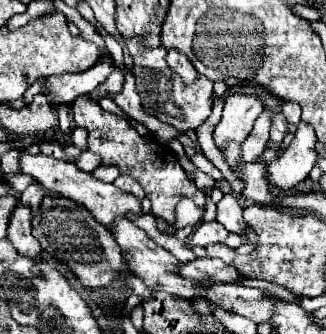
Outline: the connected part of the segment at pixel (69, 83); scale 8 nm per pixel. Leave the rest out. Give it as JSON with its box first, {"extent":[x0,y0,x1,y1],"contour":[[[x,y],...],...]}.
{"extent":[42,56,114,108],"contour":[[[104,56],[96,66],[92,66],[86,72],[48,76],[42,86],[42,94],[46,96],[52,108],[60,104],[70,104],[78,96],[90,94],[98,84],[102,84],[108,78],[112,70],[114,70],[114,62],[108,56]]]}

